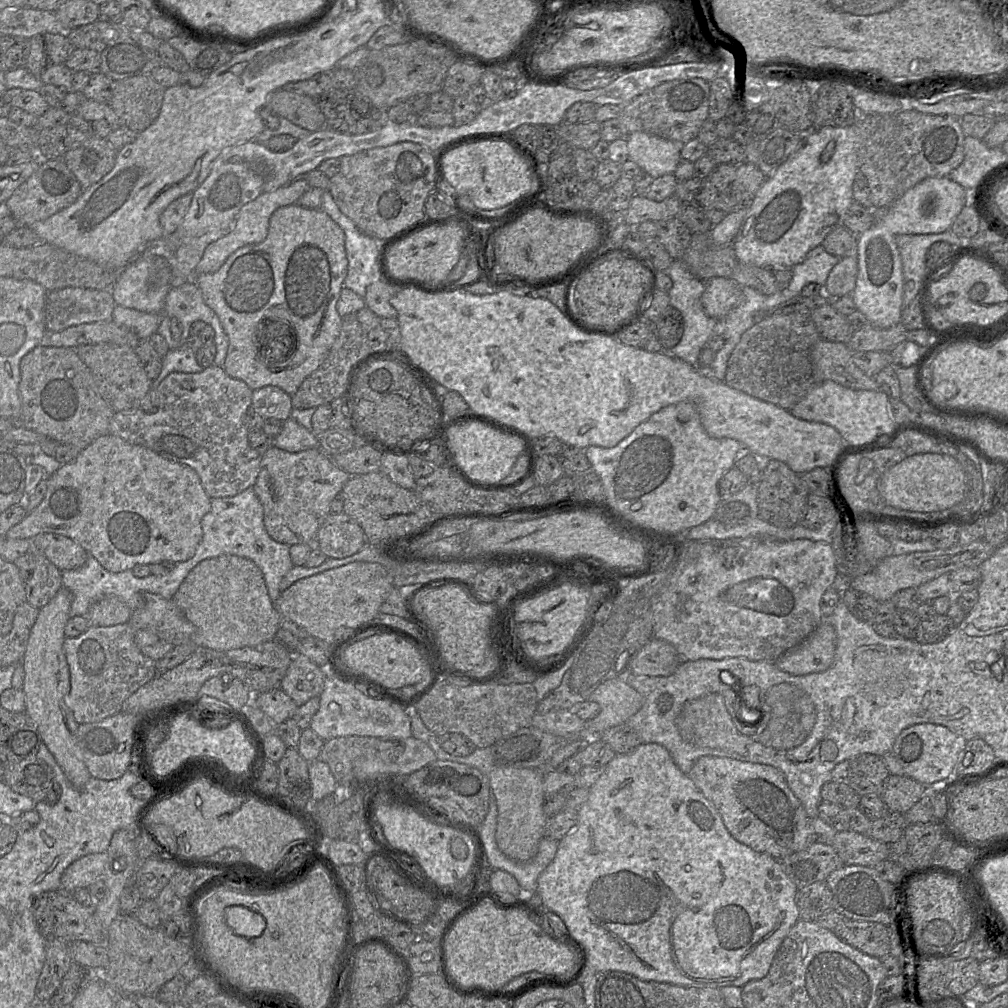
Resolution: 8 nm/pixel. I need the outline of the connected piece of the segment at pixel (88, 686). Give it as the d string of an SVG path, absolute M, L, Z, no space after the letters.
M123 623L108 627L91 625L80 636L65 638L63 650L70 671L67 706L79 725L119 713L128 697L158 675L158 663L139 650L134 635L135 629Z

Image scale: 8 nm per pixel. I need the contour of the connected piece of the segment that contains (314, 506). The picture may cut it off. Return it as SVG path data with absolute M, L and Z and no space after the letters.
M274 445L268 448L262 455L260 472L253 488L263 506L264 525L270 537L276 542L289 546L295 544L315 545L318 529L330 514L332 500L342 491L350 477L321 448L311 448L296 453L279 449Z

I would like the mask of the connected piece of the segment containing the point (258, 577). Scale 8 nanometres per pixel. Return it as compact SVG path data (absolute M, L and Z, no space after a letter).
M222 554L198 563L180 584L172 600L194 625L193 645L197 648L231 650L254 647L273 640L283 621L268 595L262 571L252 560L237 555Z

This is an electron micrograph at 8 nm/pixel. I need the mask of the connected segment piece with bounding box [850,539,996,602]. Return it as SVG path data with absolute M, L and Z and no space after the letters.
M981 539L974 540L967 545L956 544L947 549L934 549L931 551L891 555L884 558L870 572L853 578L850 588L866 593L879 602L890 601L900 590L910 587L917 588L944 573L951 573L963 567L978 567L989 558L995 550L996 547L984 539Z

